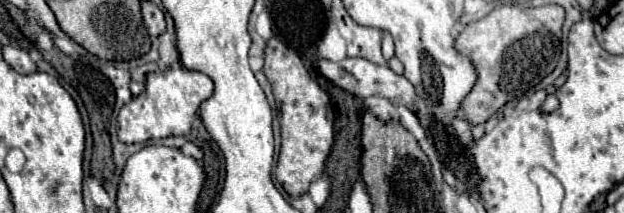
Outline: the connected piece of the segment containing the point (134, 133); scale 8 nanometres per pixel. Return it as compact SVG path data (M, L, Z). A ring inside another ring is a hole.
M176 67L170 71L148 73L146 91L126 103L118 113L118 139L122 143L144 143L148 139L162 139L172 135L188 135L192 119L204 99L212 95L212 79L198 73L188 71L184 67Z

